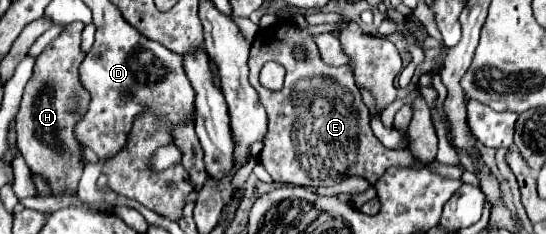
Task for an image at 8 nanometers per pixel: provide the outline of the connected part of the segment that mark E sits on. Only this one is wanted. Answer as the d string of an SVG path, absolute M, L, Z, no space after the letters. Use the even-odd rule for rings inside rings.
M279 23L259 31L251 45L249 83L259 93L261 105L269 115L269 129L259 161L273 181L321 187L335 185L347 179L347 175L361 175L369 181L369 185L375 185L391 167L421 167L409 149L387 149L373 135L369 109L355 87L351 67L329 67L321 61L311 35L335 29L337 27L333 25L299 29L289 23ZM297 45L305 51L303 61L293 55ZM267 61L277 61L287 69L281 91L269 91L259 85L259 71Z

